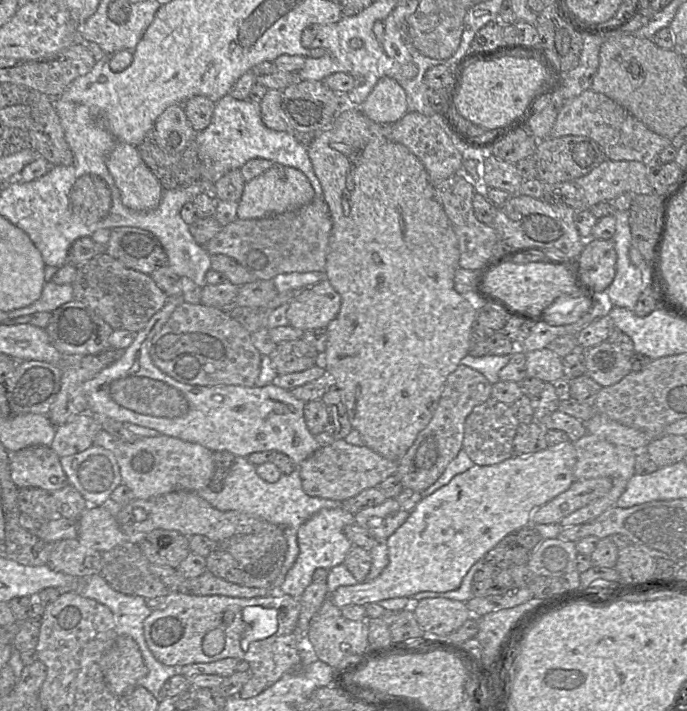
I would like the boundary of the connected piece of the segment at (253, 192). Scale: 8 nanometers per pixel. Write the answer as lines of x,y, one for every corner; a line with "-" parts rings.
274,165
261,175
245,183
237,210
238,219
259,219
299,209
315,197
308,178
300,170
289,166

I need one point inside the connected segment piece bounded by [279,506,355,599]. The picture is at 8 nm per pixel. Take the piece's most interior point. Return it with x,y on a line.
322,543

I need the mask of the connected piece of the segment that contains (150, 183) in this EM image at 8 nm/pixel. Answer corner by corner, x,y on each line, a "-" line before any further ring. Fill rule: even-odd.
117,142
106,158
106,166
125,207
135,211
149,211
158,207
163,188
135,146

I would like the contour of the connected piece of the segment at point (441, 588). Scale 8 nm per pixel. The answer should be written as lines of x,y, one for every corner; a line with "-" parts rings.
570,441
559,447
529,455
513,455
498,464
474,464
467,471
455,475
448,484
422,498
405,522
386,540
389,563
373,581
341,586
329,595
339,608
346,605
365,606
381,600
411,597
417,593
448,592
459,588
471,566
508,534
531,524
531,515
540,506
567,490
574,479
576,451

